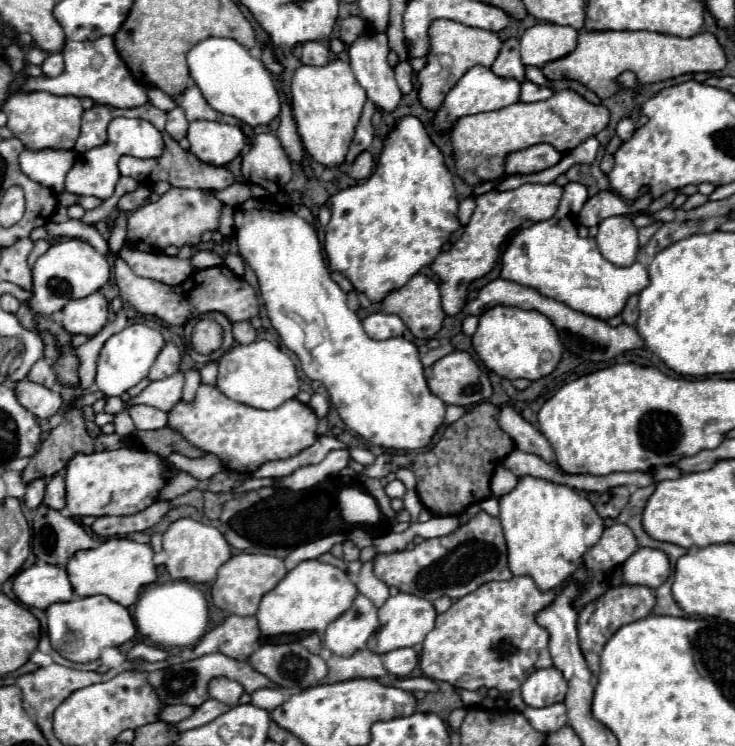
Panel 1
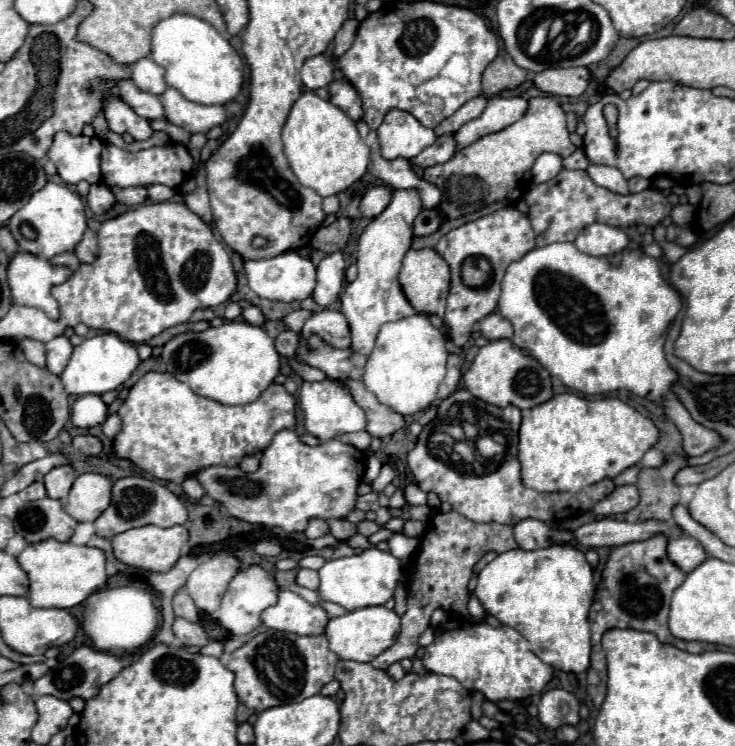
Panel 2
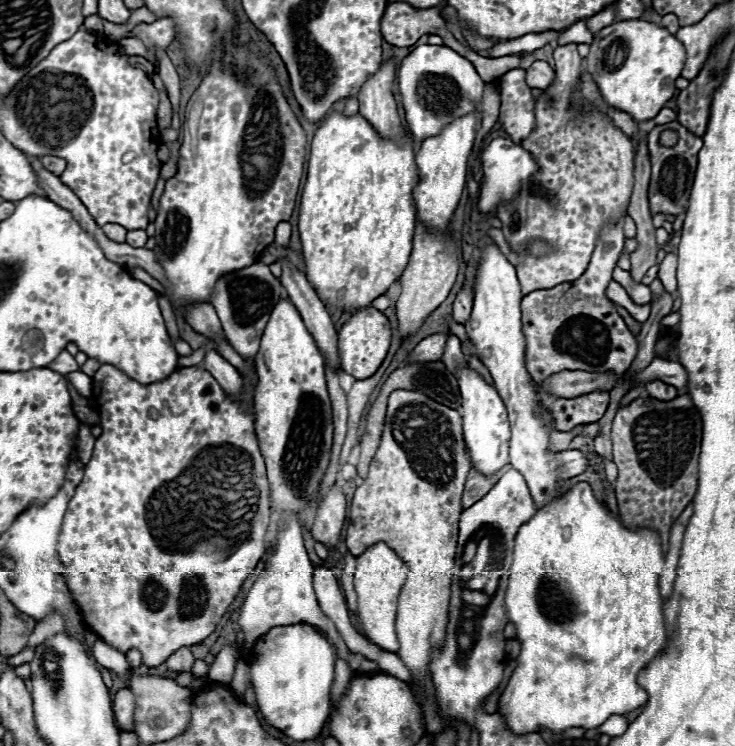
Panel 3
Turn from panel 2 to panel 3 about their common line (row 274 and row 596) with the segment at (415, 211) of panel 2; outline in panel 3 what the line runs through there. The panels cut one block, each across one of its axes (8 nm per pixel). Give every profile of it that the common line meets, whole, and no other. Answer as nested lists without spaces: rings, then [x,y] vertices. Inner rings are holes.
[[[376,542],[376,544],[368,546],[358,556],[358,566],[354,572],[354,588],[358,594],[358,616],[362,622],[362,630],[370,642],[374,642],[376,646],[380,646],[382,650],[388,650],[388,652],[398,650],[394,620],[396,620],[398,594],[406,582],[406,576],[408,576],[408,566],[384,542]]]

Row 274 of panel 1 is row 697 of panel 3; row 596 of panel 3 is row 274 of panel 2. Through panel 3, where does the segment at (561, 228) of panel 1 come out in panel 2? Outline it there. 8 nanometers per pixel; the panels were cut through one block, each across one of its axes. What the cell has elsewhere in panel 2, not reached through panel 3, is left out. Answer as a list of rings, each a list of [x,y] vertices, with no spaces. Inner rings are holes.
[[[558,242],[558,244],[548,244],[548,246],[542,246],[542,248],[534,248],[532,252],[528,252],[518,262],[512,262],[508,266],[500,286],[502,286],[502,294],[500,294],[500,300],[498,300],[498,312],[504,318],[508,318],[512,322],[512,326],[514,326],[512,342],[518,348],[528,350],[540,364],[544,364],[544,368],[548,368],[554,394],[575,392],[594,396],[594,394],[608,394],[608,392],[626,388],[626,390],[630,390],[630,392],[634,392],[638,396],[646,396],[650,400],[658,400],[658,398],[664,396],[664,392],[670,392],[672,368],[668,368],[668,362],[664,358],[664,340],[666,340],[666,332],[668,332],[670,322],[676,318],[676,314],[682,308],[682,300],[680,300],[680,294],[664,280],[664,276],[660,272],[660,260],[646,256],[640,248],[636,248],[636,250],[626,248],[626,250],[622,250],[618,254],[612,254],[612,256],[594,258],[594,256],[582,254],[574,246],[574,242]]]

